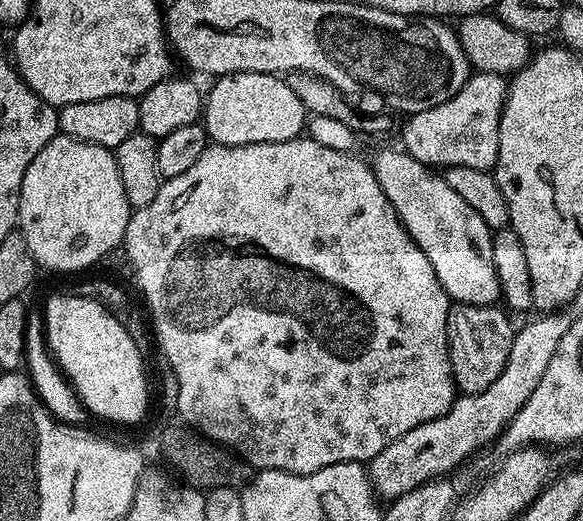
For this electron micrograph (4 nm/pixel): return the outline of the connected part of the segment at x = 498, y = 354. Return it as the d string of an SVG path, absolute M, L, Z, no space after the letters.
M452 304L447 320L447 346L455 388L460 394L485 391L485 387L489 387L489 383L493 383L493 379L505 371L505 363L509 363L509 351L517 332L516 326L511 326L510 319L498 304Z

